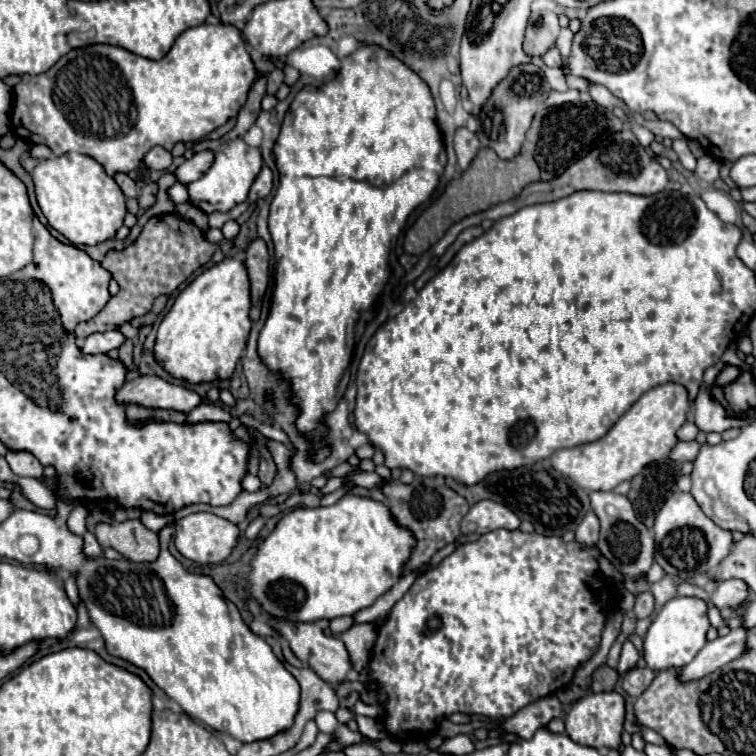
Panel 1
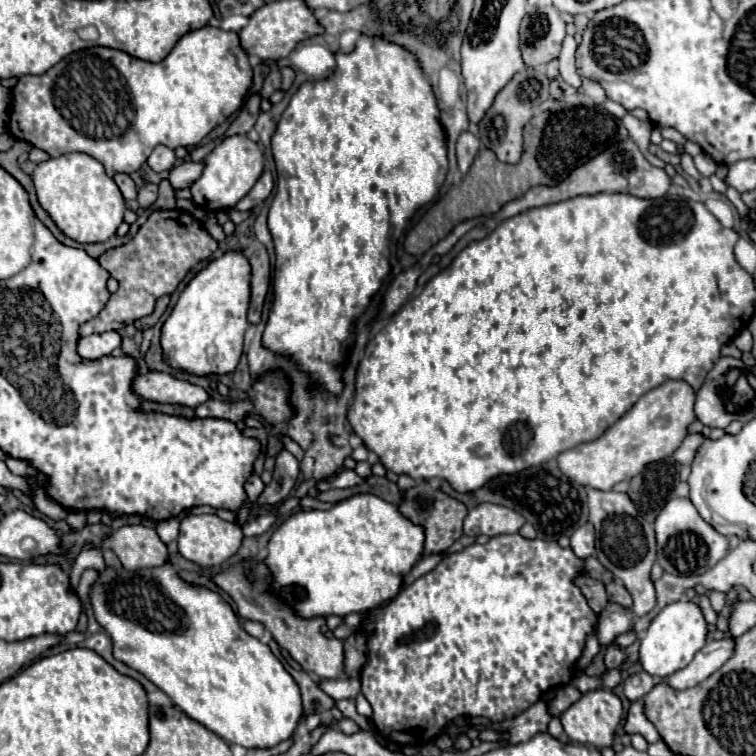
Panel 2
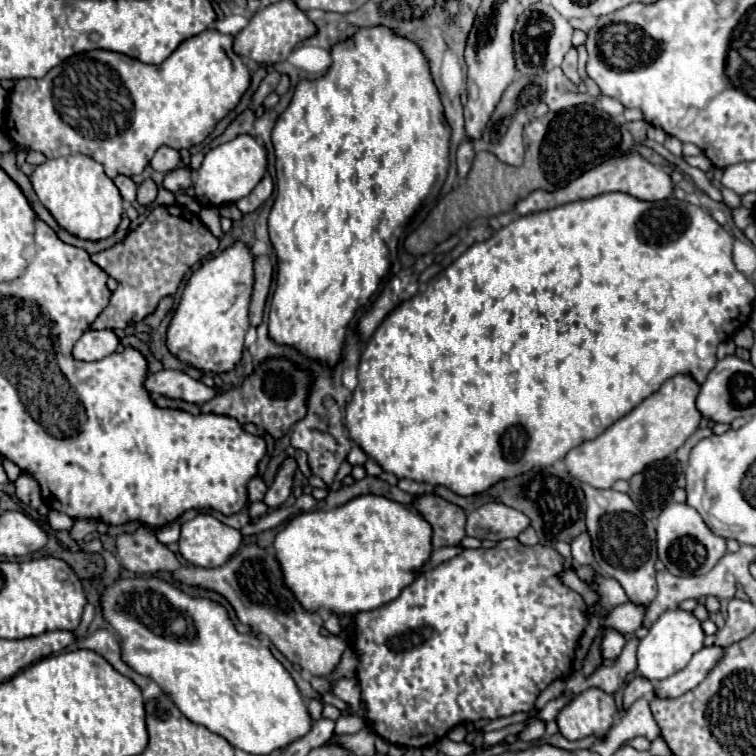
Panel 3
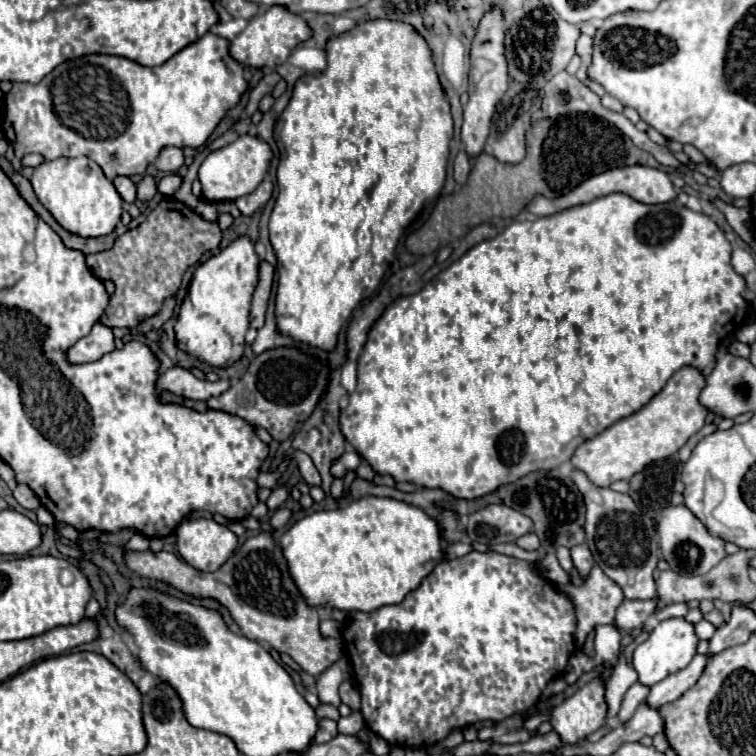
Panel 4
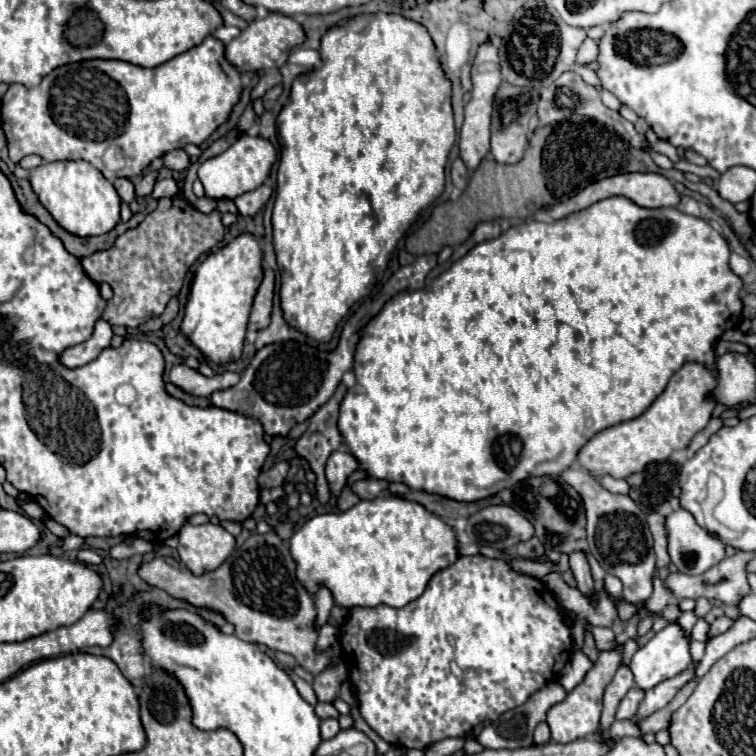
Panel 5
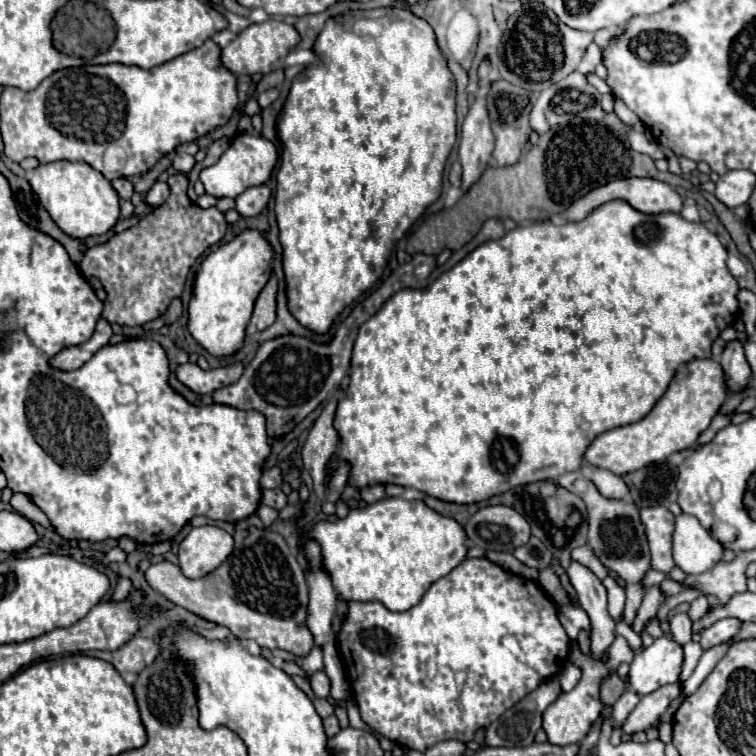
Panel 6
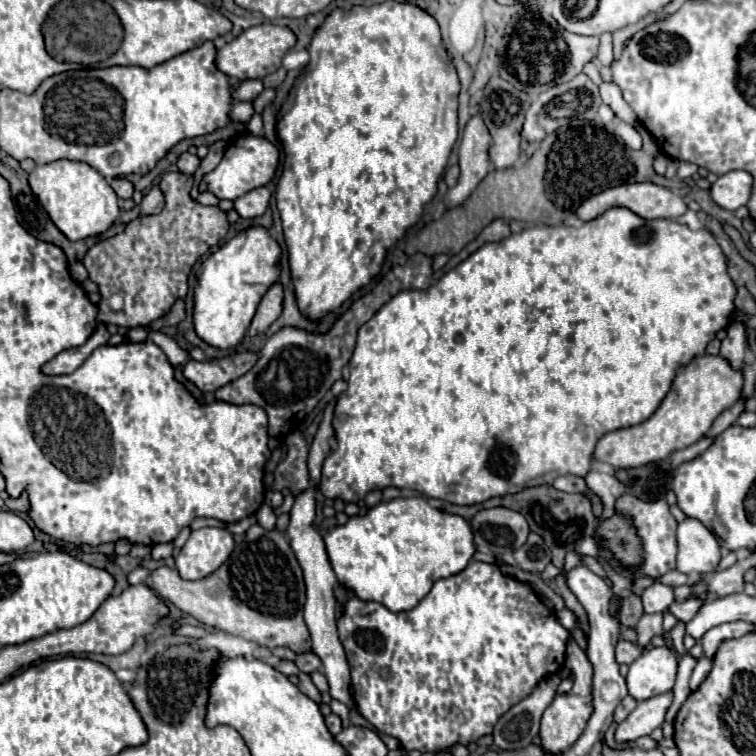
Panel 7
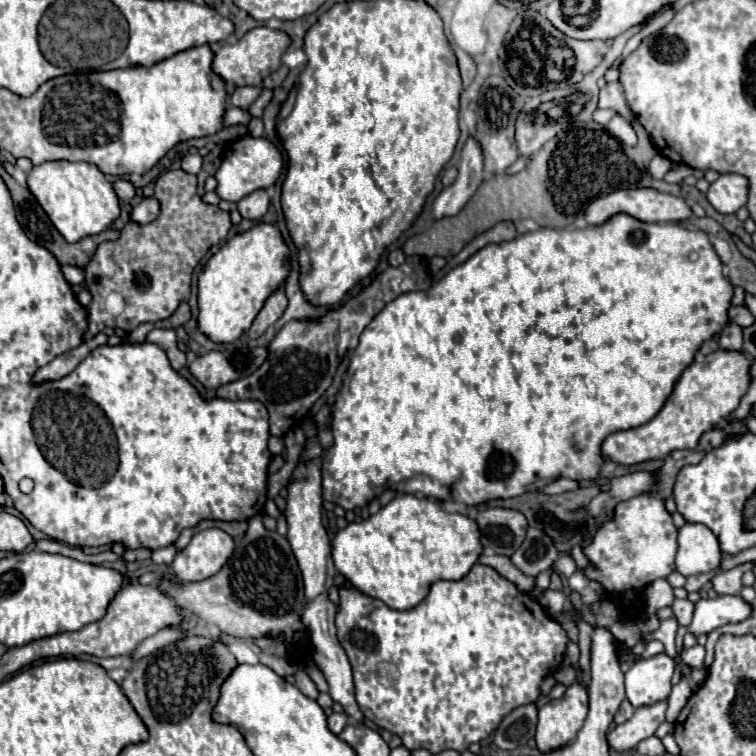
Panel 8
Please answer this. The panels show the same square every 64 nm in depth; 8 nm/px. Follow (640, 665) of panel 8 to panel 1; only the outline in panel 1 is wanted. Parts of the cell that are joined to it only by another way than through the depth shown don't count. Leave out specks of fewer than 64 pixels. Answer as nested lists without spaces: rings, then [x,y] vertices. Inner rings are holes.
[[[676,596],[668,600],[668,604],[664,604],[664,608],[652,620],[652,626],[648,628],[648,634],[644,638],[644,660],[648,668],[666,670],[686,666],[706,644],[708,628],[708,604],[702,598]]]

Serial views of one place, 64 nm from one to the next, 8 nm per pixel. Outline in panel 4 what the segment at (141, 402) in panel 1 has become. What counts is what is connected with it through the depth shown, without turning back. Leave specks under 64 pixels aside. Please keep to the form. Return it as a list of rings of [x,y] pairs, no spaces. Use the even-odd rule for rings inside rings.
[[[170,368],[164,374],[158,376],[156,382],[158,390],[168,390],[172,394],[190,398],[190,400],[208,400],[212,396],[220,396],[224,390],[230,388],[228,380],[218,380],[218,382],[208,382],[208,380],[198,380],[192,372],[184,368]]]

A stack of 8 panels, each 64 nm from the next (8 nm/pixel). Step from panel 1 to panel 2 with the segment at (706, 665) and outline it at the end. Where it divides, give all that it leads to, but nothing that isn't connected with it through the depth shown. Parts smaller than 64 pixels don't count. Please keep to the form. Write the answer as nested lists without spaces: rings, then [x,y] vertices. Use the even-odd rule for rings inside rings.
[[[722,638],[722,640],[708,640],[706,646],[694,656],[694,660],[682,668],[680,672],[674,672],[668,676],[668,684],[676,690],[686,690],[702,680],[706,680],[712,672],[716,672],[730,656],[734,654],[734,638]]]

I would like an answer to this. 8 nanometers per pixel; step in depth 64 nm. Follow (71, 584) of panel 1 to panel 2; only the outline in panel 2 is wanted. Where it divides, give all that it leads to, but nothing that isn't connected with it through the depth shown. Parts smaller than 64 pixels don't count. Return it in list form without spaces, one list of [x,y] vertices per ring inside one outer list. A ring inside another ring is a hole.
[[[86,543],[78,554],[72,569],[69,572],[70,590],[76,591],[81,573],[86,569],[102,571],[106,567],[101,550],[92,543]]]

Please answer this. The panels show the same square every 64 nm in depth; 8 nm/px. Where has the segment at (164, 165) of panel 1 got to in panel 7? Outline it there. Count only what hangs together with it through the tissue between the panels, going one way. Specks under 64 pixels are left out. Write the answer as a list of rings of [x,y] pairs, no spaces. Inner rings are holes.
[[[188,152],[180,154],[180,158],[178,158],[178,162],[176,162],[178,170],[184,172],[184,174],[194,174],[194,170],[198,168],[198,164],[200,164],[200,158],[194,156],[194,154],[188,154]]]

